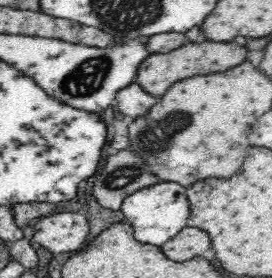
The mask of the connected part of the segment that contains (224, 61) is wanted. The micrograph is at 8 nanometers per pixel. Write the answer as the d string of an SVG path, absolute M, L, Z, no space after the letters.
M190 43L190 45L178 47L176 51L164 53L164 55L150 55L140 65L136 81L150 95L164 95L174 81L182 81L182 79L194 77L194 75L208 75L208 73L226 71L230 67L236 67L238 63L244 63L246 59L248 59L248 49L238 43L200 43L200 45Z

